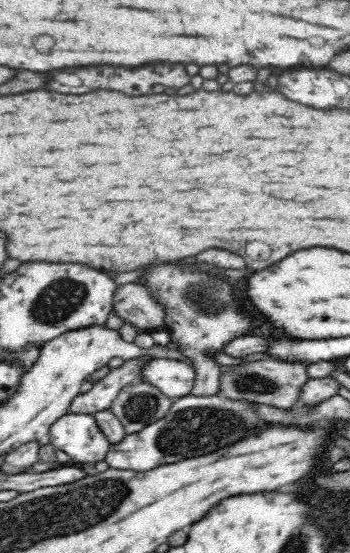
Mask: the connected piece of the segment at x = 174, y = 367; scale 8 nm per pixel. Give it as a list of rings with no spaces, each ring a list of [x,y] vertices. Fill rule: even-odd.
[[[156,358],[142,370],[142,380],[175,400],[190,394],[196,372],[192,365],[169,358]]]

